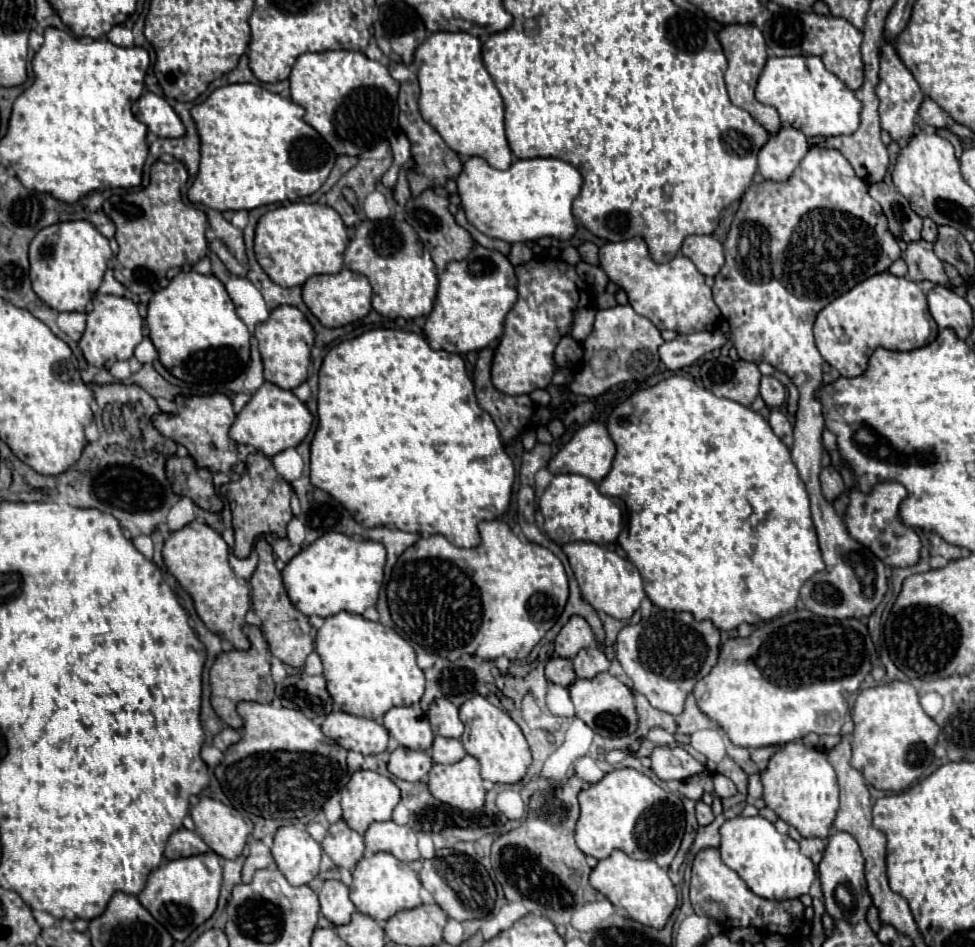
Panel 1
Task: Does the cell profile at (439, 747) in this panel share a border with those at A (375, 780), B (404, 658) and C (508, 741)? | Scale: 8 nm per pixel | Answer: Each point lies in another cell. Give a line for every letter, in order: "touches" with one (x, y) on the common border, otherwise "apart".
A: apart
B: apart
C: touches (463, 745)

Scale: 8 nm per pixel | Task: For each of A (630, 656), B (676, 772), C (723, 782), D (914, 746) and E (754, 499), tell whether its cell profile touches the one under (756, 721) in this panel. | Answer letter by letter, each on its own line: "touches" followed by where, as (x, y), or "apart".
A: touches (711, 669)
B: apart
C: apart
D: touches (857, 693)
E: touches (776, 616)

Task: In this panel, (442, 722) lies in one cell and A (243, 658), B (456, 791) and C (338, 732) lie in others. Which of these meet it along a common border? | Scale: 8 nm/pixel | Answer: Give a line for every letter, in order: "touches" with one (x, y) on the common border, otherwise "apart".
A: apart
B: apart
C: apart

